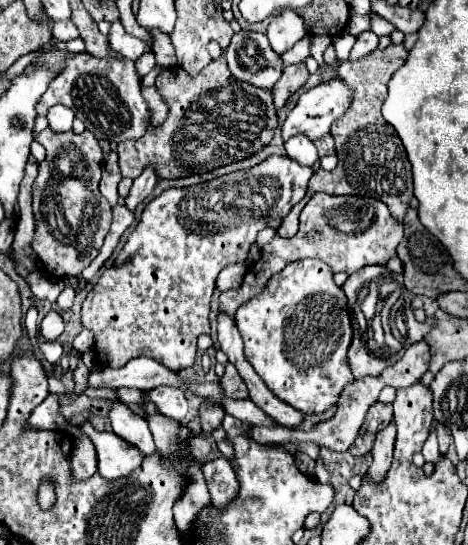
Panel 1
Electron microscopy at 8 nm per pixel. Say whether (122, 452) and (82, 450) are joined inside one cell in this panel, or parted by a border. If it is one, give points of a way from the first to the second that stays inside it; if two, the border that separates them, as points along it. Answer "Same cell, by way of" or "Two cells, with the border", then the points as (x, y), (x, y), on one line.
Two cells, with the border (73, 442), (75, 442), (80, 437), (87, 437), (93, 442), (97, 454), (97, 473)

